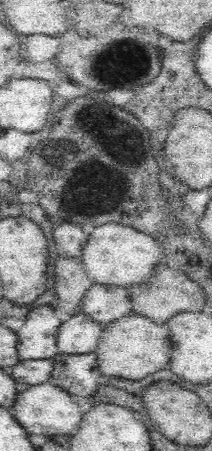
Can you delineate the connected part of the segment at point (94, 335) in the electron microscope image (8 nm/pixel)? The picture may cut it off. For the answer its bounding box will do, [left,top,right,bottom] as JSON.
[59,314,103,355]

